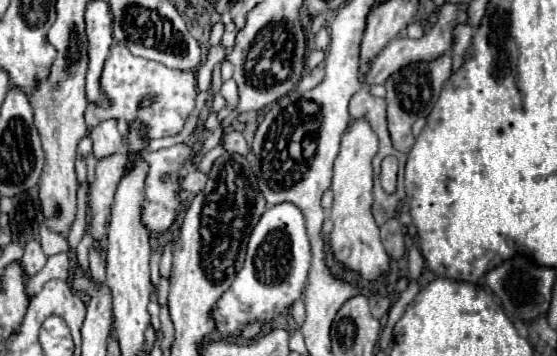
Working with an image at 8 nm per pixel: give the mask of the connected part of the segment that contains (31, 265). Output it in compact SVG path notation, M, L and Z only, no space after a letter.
M27 242L25 244L25 254L21 258L21 268L23 268L23 274L25 276L35 276L47 262L47 256L43 254L41 250L41 244L39 242Z

